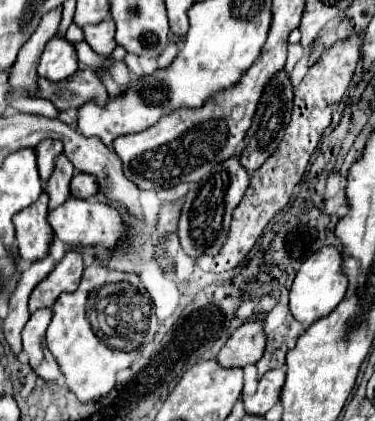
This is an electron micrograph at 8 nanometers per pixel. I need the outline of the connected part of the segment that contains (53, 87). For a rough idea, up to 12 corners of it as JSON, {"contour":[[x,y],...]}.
{"contour":[[78,69],[60,83],[38,79],[40,97],[58,111],[88,101],[108,103],[94,69]]}

